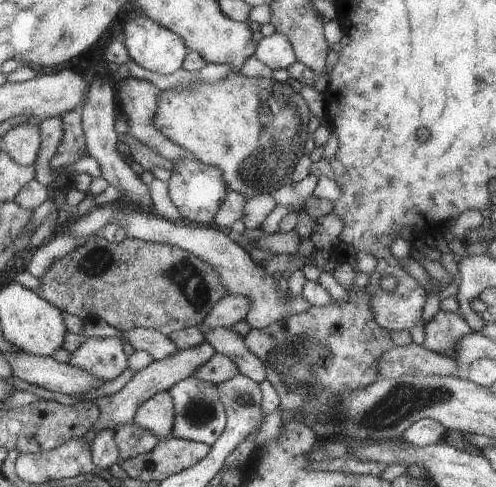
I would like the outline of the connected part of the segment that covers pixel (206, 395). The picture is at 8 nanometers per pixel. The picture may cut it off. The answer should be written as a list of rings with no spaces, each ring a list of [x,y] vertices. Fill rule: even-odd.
[[[192,375],[174,384],[168,392],[174,399],[175,412],[170,437],[212,446],[217,437],[224,432],[227,421],[224,402],[218,397],[217,385],[210,381],[200,380]]]

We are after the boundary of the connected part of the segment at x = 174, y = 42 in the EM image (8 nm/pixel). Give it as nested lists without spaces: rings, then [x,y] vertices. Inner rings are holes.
[[[146,14],[136,16],[130,22],[126,20],[123,28],[121,28],[121,33],[123,33],[123,44],[130,58],[138,66],[142,66],[142,68],[151,72],[159,74],[172,74],[176,72],[178,68],[182,68],[186,53],[189,51],[181,36],[174,34],[174,31],[168,30],[164,26],[160,26],[152,18],[146,18]]]

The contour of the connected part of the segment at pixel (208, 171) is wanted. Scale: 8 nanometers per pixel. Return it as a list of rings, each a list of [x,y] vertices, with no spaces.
[[[193,156],[192,158],[182,158],[182,160],[173,163],[170,180],[167,183],[170,200],[180,210],[185,222],[195,225],[211,226],[214,216],[220,206],[224,204],[228,194],[222,170],[218,166],[204,164]]]

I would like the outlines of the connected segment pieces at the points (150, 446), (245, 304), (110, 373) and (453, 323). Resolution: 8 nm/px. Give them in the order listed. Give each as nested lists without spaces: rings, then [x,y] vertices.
[[[134,422],[126,423],[114,430],[113,439],[119,448],[120,460],[134,458],[154,450],[161,441],[151,430]]]
[[[228,294],[214,304],[214,308],[199,327],[203,332],[218,327],[234,328],[235,324],[246,320],[248,312],[250,312],[250,298]]]
[[[118,337],[84,338],[80,347],[71,353],[68,364],[94,378],[102,378],[103,382],[114,380],[128,368],[123,343]]]
[[[439,310],[431,321],[425,324],[425,339],[421,344],[428,350],[442,356],[454,357],[454,348],[462,336],[473,332],[460,313]]]

